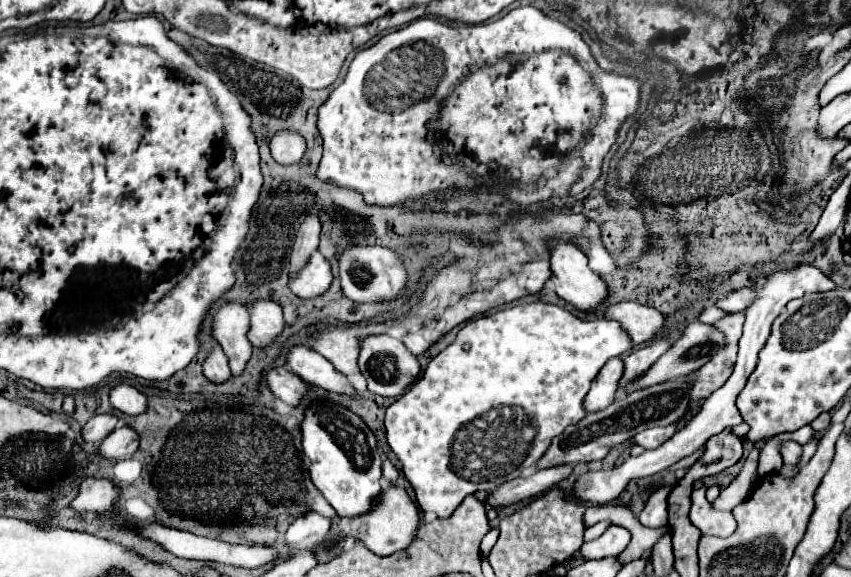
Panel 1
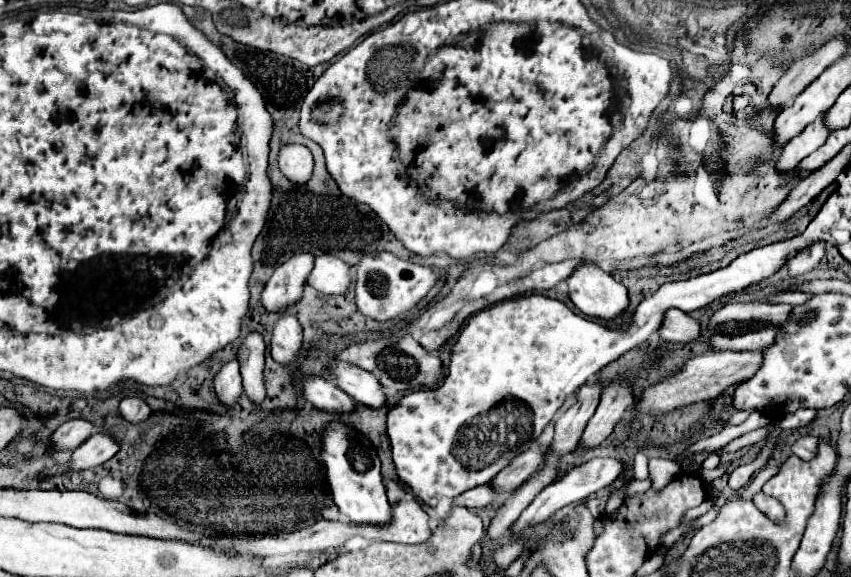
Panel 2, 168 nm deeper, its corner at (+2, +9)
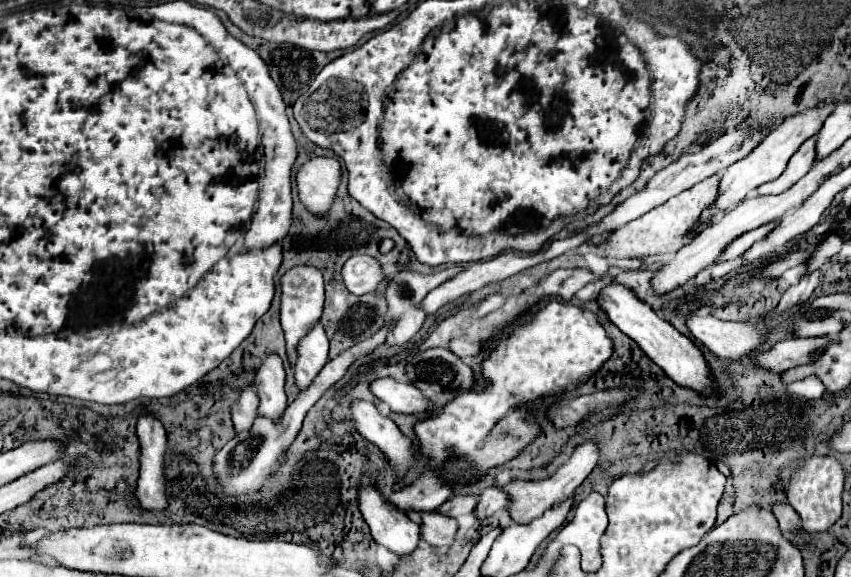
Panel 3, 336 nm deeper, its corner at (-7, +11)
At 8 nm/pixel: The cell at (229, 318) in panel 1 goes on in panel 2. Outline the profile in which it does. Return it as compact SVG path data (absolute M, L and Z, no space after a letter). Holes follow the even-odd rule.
M251 332L237 352L237 360L241 364L243 388L253 404L261 404L267 396L265 382L263 382L265 350L267 346L263 342L263 336L259 332Z

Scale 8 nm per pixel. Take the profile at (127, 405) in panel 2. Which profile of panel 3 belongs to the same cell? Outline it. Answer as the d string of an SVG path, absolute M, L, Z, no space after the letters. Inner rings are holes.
M140 414L136 430L142 446L136 498L146 510L164 510L166 490L164 490L162 466L166 452L166 430L162 422L152 414Z

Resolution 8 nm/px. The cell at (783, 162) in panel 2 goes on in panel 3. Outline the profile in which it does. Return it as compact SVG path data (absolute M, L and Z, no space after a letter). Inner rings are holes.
M816 136L810 138L810 140L806 140L800 146L800 150L790 158L786 170L776 180L758 186L756 194L780 194L780 192L788 190L790 184L798 182L814 166L814 162L816 162L816 142L818 142Z

